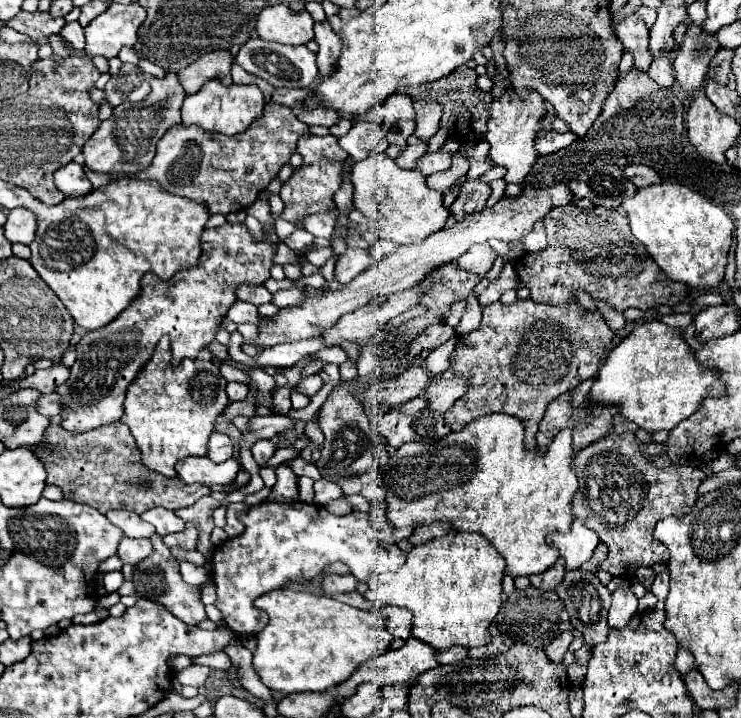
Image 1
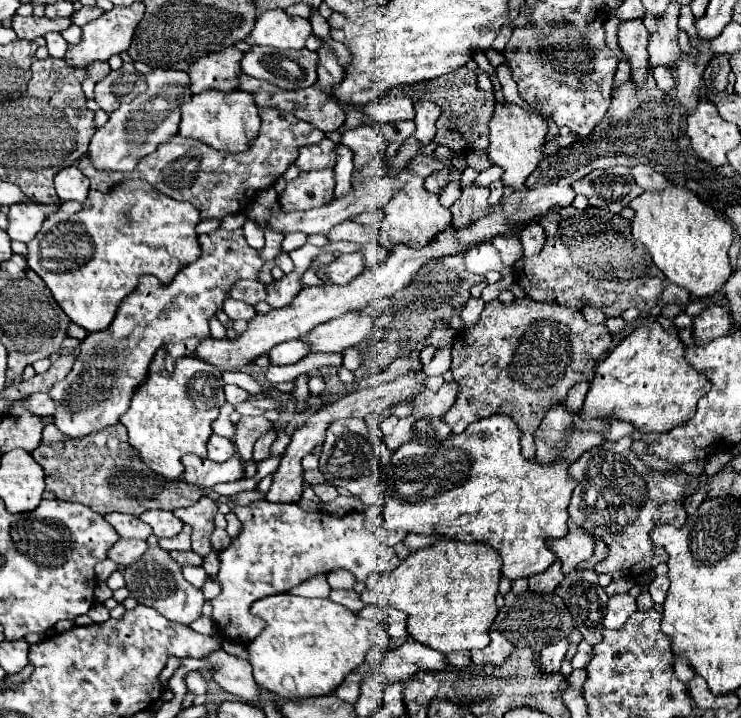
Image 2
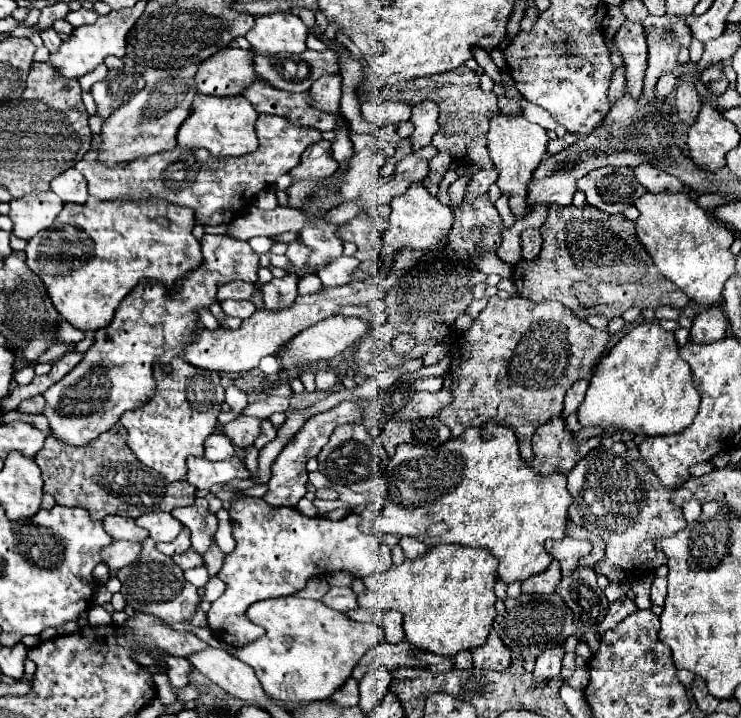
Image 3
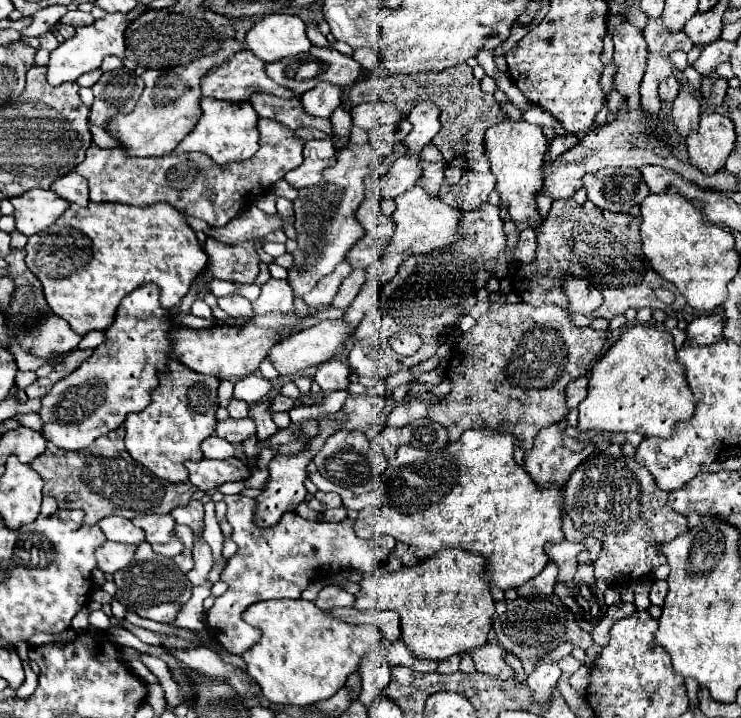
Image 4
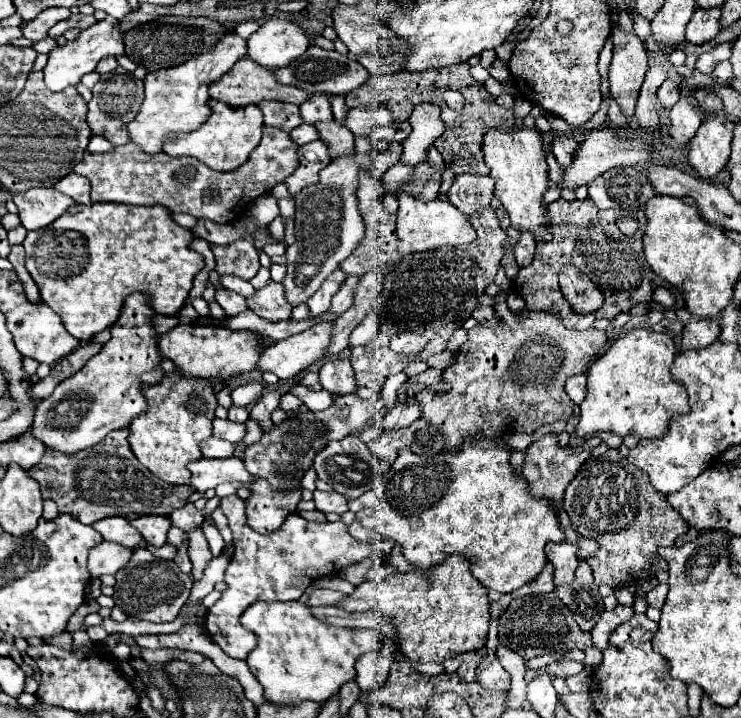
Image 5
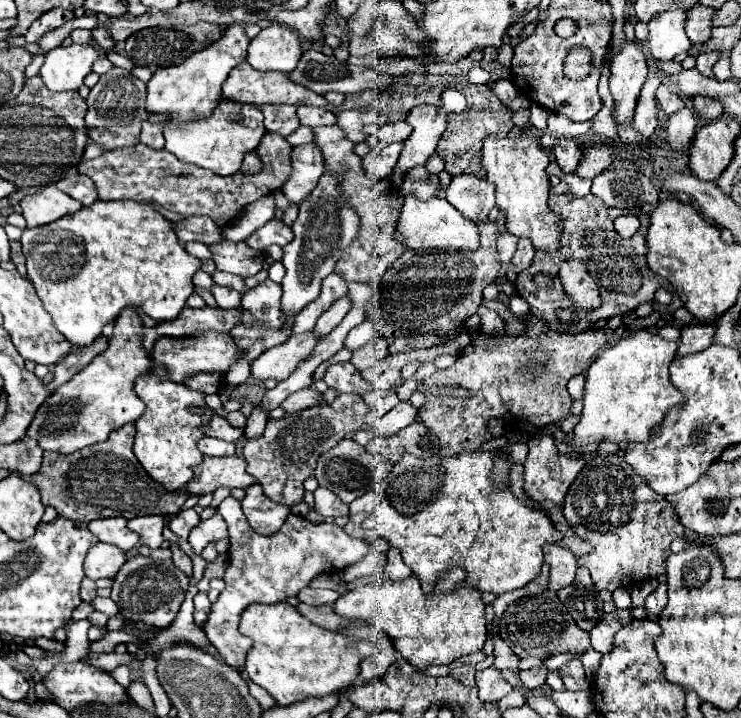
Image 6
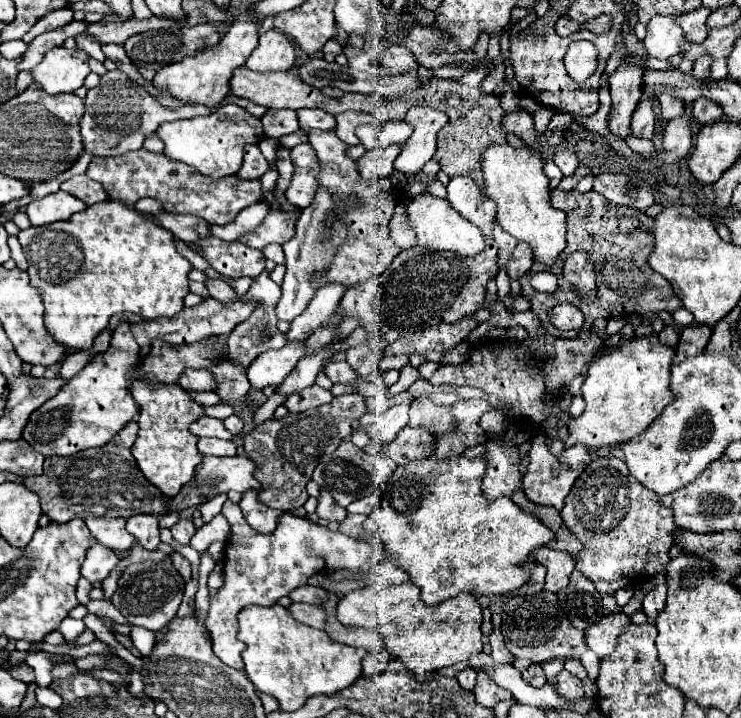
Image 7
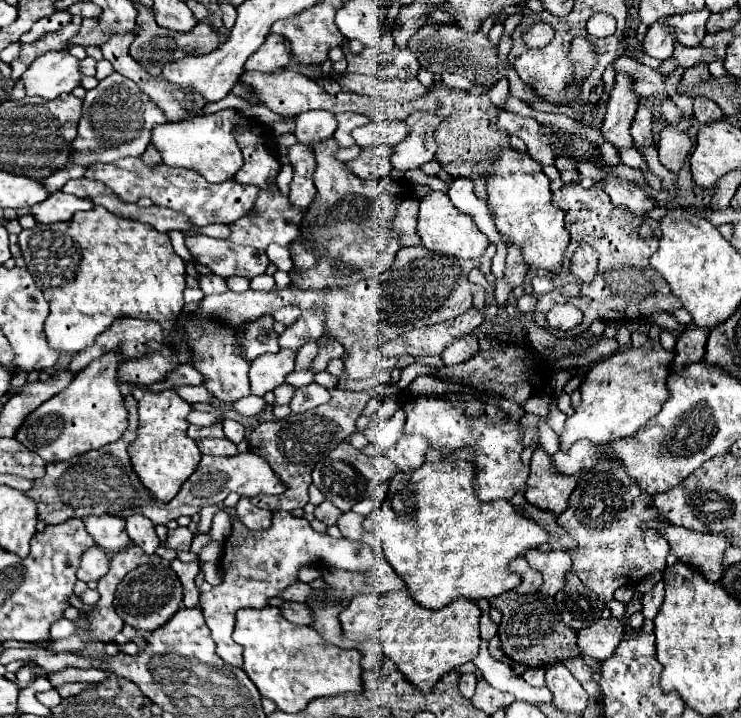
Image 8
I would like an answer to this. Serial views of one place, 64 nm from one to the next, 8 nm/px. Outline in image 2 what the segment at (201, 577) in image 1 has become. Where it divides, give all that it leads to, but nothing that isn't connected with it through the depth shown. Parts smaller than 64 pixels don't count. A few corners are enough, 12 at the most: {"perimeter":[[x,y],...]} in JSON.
{"perimeter":[[182,566],[184,578],[202,588],[208,574],[200,566]]}

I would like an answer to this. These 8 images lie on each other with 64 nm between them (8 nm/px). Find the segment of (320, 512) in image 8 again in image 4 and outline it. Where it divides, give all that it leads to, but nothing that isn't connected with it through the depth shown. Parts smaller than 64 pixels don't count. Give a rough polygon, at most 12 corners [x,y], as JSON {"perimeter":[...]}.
{"perimeter":[[316,492],[314,498],[328,508],[342,506],[336,492]]}

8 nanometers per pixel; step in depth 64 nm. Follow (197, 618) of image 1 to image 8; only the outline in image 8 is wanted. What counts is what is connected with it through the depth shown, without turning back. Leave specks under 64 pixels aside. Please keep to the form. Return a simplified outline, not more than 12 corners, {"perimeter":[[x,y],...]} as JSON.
{"perimeter":[[142,564],[116,588],[114,610],[154,632],[184,588],[166,566]]}

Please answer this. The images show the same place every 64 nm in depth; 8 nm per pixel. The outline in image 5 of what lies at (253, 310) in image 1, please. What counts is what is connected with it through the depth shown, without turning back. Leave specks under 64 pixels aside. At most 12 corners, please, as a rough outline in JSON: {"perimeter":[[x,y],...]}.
{"perimeter":[[218,290],[216,302],[228,316],[248,310],[246,298]]}

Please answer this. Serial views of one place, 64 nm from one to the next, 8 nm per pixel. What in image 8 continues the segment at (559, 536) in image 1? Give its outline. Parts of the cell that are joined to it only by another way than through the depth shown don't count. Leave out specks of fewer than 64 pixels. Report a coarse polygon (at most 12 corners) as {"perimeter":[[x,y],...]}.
{"perimeter":[[528,550],[524,558],[542,572],[542,594],[554,596],[572,568],[562,550]]}

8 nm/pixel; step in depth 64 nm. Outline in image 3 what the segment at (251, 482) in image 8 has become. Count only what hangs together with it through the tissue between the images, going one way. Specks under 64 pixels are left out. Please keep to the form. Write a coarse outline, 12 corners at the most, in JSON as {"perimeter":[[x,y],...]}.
{"perimeter":[[188,456],[186,482],[210,490],[250,478],[238,456],[224,462]]}

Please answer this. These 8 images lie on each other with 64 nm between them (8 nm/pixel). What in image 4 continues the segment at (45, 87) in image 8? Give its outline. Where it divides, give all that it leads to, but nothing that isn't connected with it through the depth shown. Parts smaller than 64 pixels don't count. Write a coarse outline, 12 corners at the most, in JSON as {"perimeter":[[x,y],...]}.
{"perimeter":[[106,14],[50,52],[58,86],[124,58],[128,14]]}

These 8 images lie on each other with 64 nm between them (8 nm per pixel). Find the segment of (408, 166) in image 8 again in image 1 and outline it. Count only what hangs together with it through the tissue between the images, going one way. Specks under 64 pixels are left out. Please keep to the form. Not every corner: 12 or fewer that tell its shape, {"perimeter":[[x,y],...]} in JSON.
{"perimeter":[[414,102],[416,136],[430,140],[438,132],[442,106]]}

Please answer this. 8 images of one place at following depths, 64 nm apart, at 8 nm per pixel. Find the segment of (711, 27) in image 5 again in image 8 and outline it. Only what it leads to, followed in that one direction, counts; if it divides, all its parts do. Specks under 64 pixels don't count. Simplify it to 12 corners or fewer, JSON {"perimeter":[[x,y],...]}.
{"perimeter":[[708,8],[670,16],[676,40],[698,46],[706,36]]}

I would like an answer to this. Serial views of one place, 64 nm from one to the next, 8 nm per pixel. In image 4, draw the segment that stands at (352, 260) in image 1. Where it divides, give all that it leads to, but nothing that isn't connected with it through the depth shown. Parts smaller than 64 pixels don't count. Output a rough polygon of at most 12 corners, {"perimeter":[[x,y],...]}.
{"perimeter":[[348,260],[304,296],[310,306],[328,306],[340,284],[352,272]]}

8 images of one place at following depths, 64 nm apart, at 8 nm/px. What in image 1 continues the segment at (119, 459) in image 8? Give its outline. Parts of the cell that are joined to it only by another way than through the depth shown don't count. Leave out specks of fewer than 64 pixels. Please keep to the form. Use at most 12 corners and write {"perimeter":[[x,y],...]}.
{"perimeter":[[122,422],[50,424],[46,482],[102,514],[212,492],[148,470]]}

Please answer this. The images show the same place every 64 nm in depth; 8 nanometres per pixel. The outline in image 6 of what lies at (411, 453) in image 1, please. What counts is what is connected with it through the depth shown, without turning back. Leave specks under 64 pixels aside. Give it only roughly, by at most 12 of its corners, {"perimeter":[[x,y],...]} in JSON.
{"perimeter":[[494,452],[402,456],[364,528],[432,594],[538,576],[562,540],[490,480]]}

